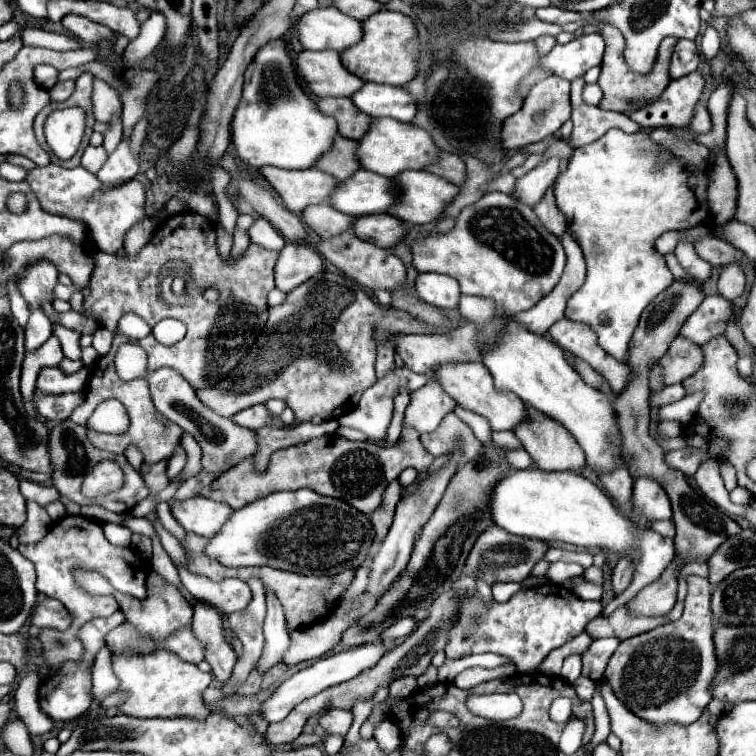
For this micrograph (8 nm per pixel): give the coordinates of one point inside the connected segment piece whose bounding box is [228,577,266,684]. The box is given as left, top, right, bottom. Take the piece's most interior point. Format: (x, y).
(247, 625)

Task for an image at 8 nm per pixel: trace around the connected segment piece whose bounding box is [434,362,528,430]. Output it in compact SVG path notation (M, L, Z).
M464 362L464 364L444 364L434 372L442 382L442 388L466 410L472 410L484 418L488 418L492 430L514 430L516 426L528 422L526 406L514 394L498 392L492 382L492 374L486 370L482 362Z

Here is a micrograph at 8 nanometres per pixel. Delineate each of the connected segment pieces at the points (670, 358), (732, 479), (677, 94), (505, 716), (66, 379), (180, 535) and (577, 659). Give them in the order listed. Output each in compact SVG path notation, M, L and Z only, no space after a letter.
M676 336L660 362L666 384L678 384L684 378L690 378L690 374L702 366L702 348L688 338Z
M720 460L719 467L725 488L730 492L737 487L736 471L726 460Z
M700 70L676 78L668 84L660 100L634 110L630 118L640 128L688 128L694 116L694 106L700 100L706 78Z
M490 694L490 696L470 696L468 708L476 716L490 720L510 720L522 712L522 702L518 694Z
M42 368L38 374L36 386L46 394L78 392L78 390L84 390L88 380L88 374L82 374L82 372L86 372L86 368L74 374L64 374L60 368Z
M161 502L156 507L157 516L161 524L170 533L174 534L180 543L184 542L186 531L183 527L175 520L171 514L170 507L167 502Z
M572 654L564 660L562 666L562 678L566 678L568 682L574 682L582 673L582 657L579 654Z

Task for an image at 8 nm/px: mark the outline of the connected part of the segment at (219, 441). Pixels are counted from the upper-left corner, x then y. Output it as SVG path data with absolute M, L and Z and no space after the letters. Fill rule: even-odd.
M160 368L156 372L148 372L146 378L150 382L150 394L152 394L156 410L162 412L168 420L182 426L186 432L190 432L194 436L194 440L200 444L204 472L222 476L226 470L236 466L242 458L248 458L250 454L256 452L258 440L256 440L254 430L246 430L242 426L234 424L230 418L222 418L222 416L214 414L214 410L210 410L208 406L204 406L198 400L194 388L176 370Z

